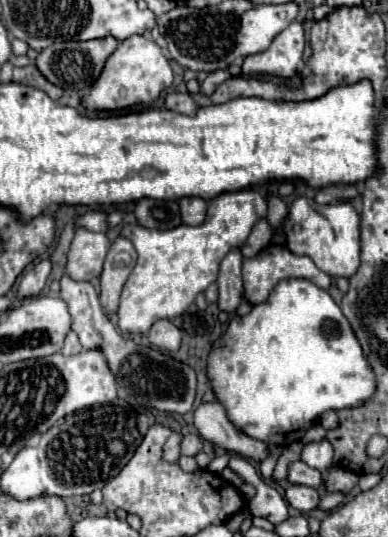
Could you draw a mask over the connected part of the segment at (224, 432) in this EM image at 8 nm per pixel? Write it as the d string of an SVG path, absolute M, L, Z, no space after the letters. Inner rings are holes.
M219 400L203 402L199 406L199 420L195 420L195 426L203 440L209 440L229 452L237 452L253 460L263 460L267 456L267 444L247 436L237 426L233 426L227 418L225 406Z

